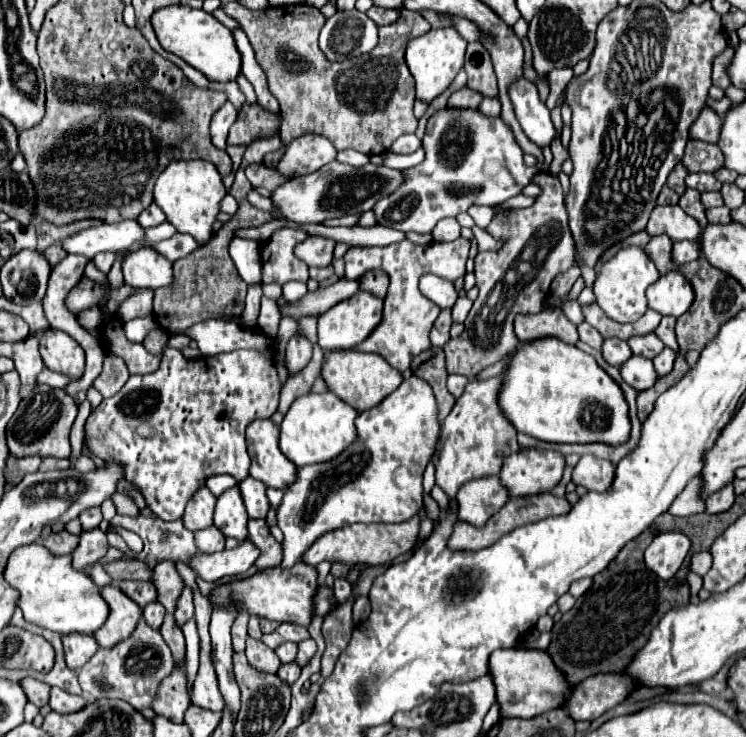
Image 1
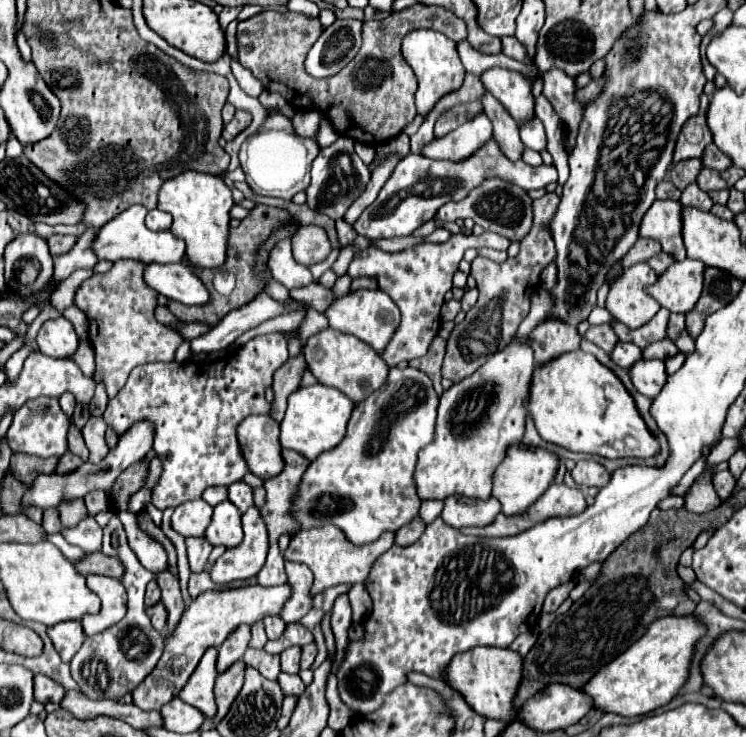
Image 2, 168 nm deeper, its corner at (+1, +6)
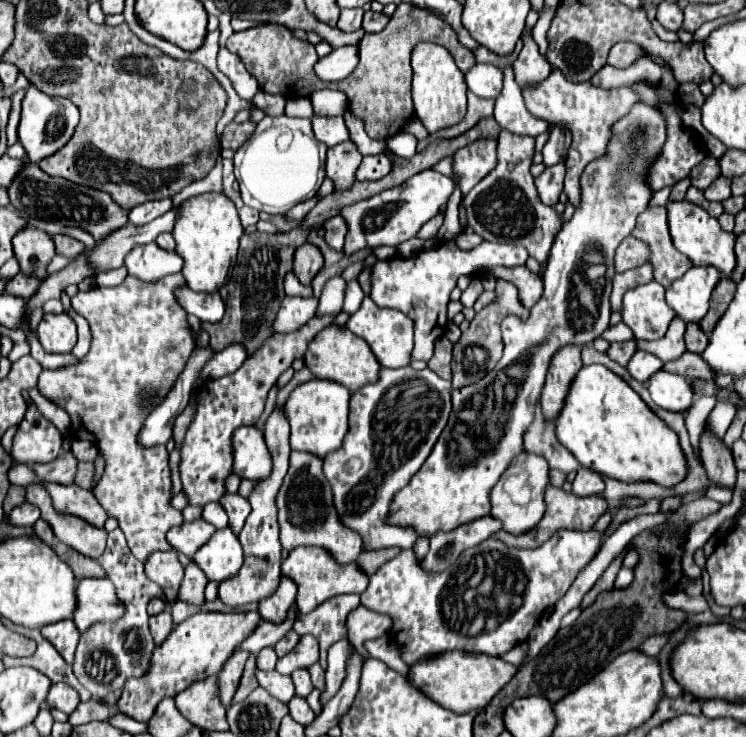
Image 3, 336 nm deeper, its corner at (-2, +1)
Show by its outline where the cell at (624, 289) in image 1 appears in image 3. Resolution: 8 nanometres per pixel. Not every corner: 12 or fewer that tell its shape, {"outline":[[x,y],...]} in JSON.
{"outline":[[664,287],[624,293],[622,321],[636,339],[660,339],[674,319]]}

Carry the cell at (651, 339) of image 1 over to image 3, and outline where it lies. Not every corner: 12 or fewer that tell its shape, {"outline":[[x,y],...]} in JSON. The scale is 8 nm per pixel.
{"outline":[[686,351],[682,357],[664,363],[664,371],[712,379],[700,355]]}

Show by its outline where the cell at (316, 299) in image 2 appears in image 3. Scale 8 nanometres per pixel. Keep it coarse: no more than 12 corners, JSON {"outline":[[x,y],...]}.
{"outline":[[348,281],[342,311],[352,315],[364,293],[358,281]]}

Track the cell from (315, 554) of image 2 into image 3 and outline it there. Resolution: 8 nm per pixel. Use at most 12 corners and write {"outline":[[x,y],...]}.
{"outline":[[324,547],[292,549],[282,573],[298,585],[298,613],[342,593],[360,595],[368,575]]}

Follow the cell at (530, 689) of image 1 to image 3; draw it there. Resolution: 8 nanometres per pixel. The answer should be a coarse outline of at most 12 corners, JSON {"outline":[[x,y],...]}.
{"outline":[[448,651],[408,681],[456,713],[488,707],[518,669]]}

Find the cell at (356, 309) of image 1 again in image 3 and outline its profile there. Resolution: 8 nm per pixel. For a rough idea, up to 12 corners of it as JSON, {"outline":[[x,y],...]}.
{"outline":[[370,297],[350,315],[382,367],[404,367],[412,319]]}

